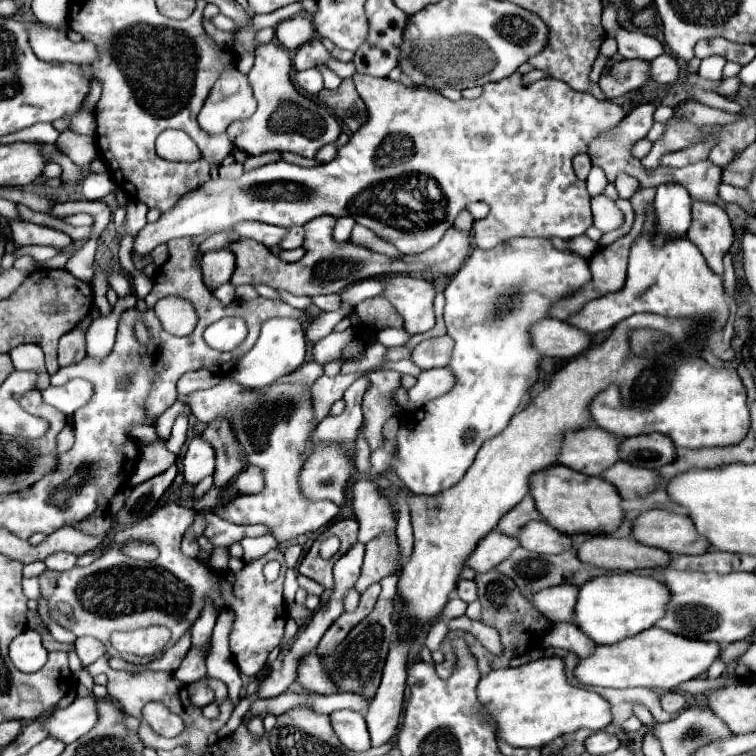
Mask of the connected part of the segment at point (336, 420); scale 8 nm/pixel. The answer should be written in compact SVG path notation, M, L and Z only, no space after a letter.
M360 376L346 392L346 410L340 416L326 416L314 430L314 444L320 440L340 440L348 448L348 456L354 460L354 440L362 424L362 396L368 388L368 376Z

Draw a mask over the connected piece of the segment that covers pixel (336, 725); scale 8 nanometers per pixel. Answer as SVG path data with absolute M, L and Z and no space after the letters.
M336 710L330 714L332 728L340 742L350 750L368 750L370 748L370 734L364 724L364 716L352 710Z

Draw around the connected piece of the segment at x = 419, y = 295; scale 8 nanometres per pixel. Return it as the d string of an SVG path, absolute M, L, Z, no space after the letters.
M386 276L382 296L386 296L404 316L404 326L412 328L412 334L428 332L434 326L432 300L436 290L432 282L422 276Z

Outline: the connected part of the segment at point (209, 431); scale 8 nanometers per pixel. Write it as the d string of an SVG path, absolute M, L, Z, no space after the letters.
M212 422L204 430L204 440L208 440L216 452L216 470L214 470L214 486L226 486L242 468L244 464L238 458L240 444L236 442L230 426L226 422Z

